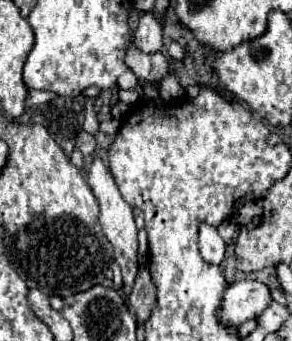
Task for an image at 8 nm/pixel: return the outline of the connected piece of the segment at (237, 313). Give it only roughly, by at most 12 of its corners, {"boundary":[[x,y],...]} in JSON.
{"boundary":[[259,280],[233,282],[219,320],[243,324],[271,304],[271,288]]}

